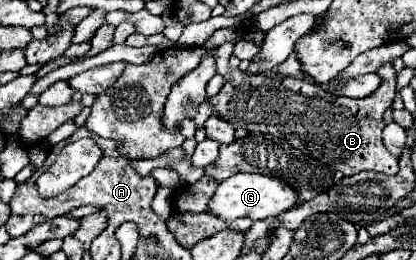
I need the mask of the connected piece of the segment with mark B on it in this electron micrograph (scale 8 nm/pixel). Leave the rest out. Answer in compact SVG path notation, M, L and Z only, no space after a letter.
M229 42L215 48L217 72L225 78L219 94L209 98L213 114L233 124L233 128L245 128L249 132L265 132L287 138L291 146L301 148L303 154L319 158L345 176L353 176L361 170L375 170L385 174L397 172L397 158L383 144L383 112L395 98L395 76L391 64L383 64L377 74L383 78L383 86L367 98L355 100L347 96L331 96L319 84L305 82L293 76L249 76L239 68L229 68Z

